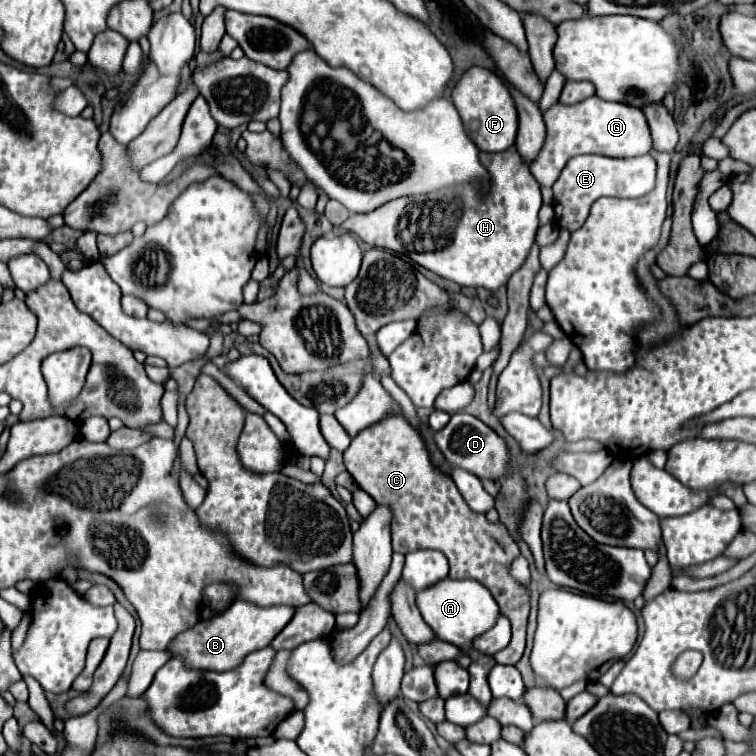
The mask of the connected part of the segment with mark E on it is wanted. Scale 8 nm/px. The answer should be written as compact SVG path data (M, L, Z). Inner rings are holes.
M575 156L567 162L561 176L553 184L555 200L555 222L559 228L569 228L569 232L581 228L589 216L591 204L601 196L617 198L641 198L655 188L657 162L653 156L637 158L609 158L609 156Z

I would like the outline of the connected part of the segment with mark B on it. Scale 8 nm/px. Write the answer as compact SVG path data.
M235 600L225 612L201 622L197 622L195 628L185 630L173 640L173 646L169 646L171 656L183 654L187 666L203 668L203 670L231 670L233 666L239 666L245 654L269 646L269 642L287 626L287 622L293 618L295 608L293 606L255 606L247 600Z

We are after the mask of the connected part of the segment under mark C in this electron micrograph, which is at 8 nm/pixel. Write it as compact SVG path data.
M391 414L383 420L367 426L365 430L361 430L351 440L351 446L345 450L343 456L345 456L345 468L355 478L359 488L363 488L369 496L373 496L375 502L393 502L393 524L395 526L391 526L391 536L393 536L395 552L407 554L407 552L423 550L423 548L439 550L449 560L449 578L451 580L471 578L489 588L489 592L493 594L495 602L501 608L501 614L507 616L513 626L513 638L511 638L509 646L505 646L501 652L497 652L495 660L497 660L497 664L517 664L519 658L523 656L523 648L525 648L529 594L527 594L525 586L521 586L521 584L513 582L513 578L509 578L509 570L507 570L509 562L513 558L517 558L517 554L519 554L519 546L513 540L513 536L509 534L509 530L501 522L489 522L485 518L485 514L473 512L467 506L467 502L459 494L451 476L441 472L433 464L431 452L423 440L423 436L417 430L413 430L409 426L409 422L405 418L401 418L399 414Z

